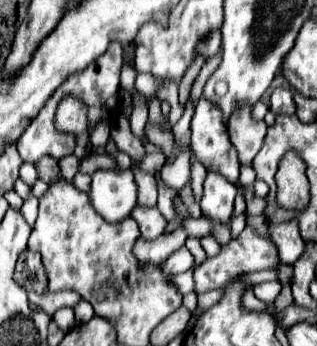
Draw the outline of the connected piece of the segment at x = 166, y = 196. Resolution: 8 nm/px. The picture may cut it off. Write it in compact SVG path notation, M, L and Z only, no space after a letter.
M156 170L156 178L158 178L158 184L160 184L160 192L158 192L158 208L160 208L160 212L164 214L166 220L172 220L172 218L176 216L176 212L172 210L172 198L176 196L176 192L170 190L170 188L164 188L164 184L162 184L162 180L160 180L160 170Z

